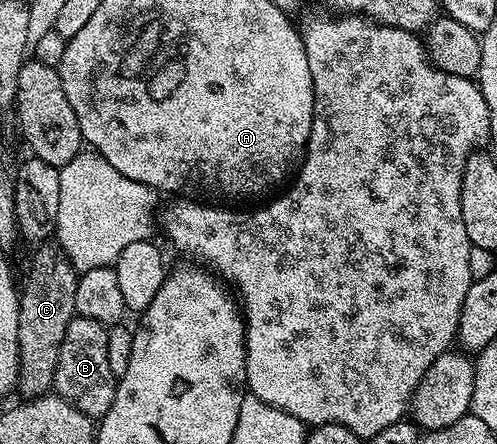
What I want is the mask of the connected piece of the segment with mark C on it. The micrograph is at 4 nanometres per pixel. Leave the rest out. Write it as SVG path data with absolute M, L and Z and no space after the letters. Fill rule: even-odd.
M40 243L35 246L28 278L22 281L20 311L18 317L18 347L23 360L20 362L19 388L32 389L32 397L43 397L53 388L54 371L58 367L58 351L62 339L66 339L66 327L77 316L74 307L77 271L70 259L55 243ZM33 361L36 369L31 365Z

